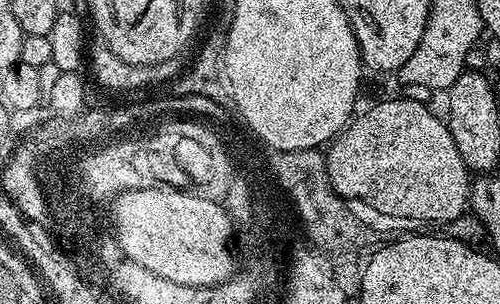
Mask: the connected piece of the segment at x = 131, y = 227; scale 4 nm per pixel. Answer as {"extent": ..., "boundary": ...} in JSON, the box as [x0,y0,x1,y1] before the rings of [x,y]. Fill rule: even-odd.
{"extent":[110,184,233,286],"boundary":[[[158,184],[118,195],[110,203],[111,222],[115,225],[114,237],[126,247],[127,261],[145,267],[153,276],[161,276],[161,280],[173,280],[173,284],[182,286],[215,286],[226,281],[233,274],[233,223],[226,209],[211,198],[190,189]]]}

